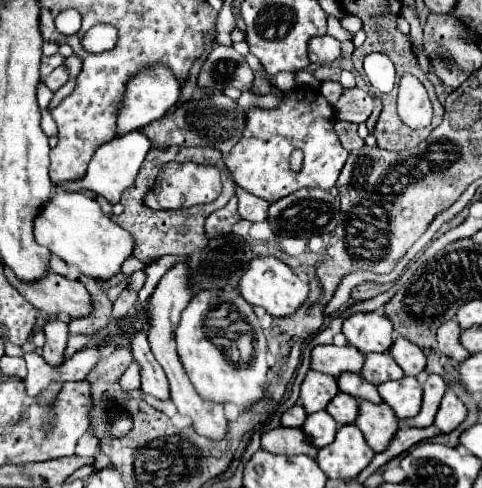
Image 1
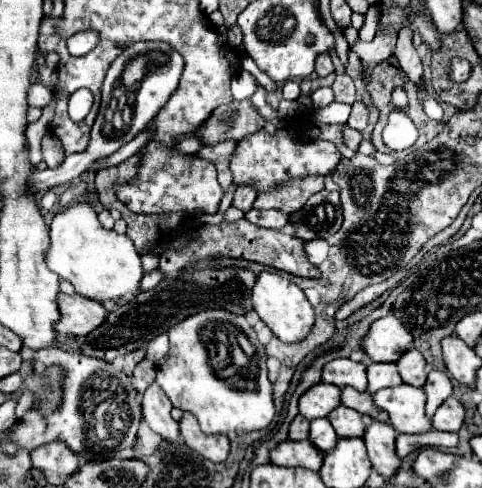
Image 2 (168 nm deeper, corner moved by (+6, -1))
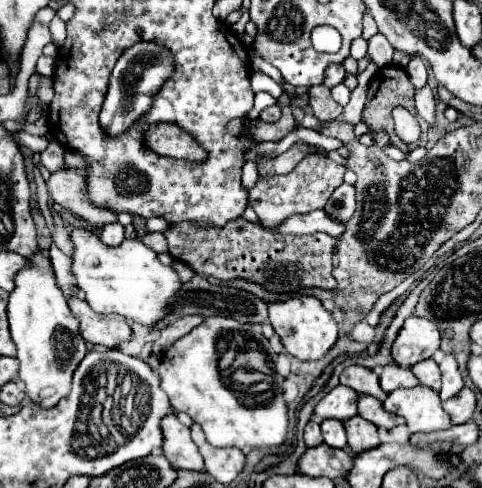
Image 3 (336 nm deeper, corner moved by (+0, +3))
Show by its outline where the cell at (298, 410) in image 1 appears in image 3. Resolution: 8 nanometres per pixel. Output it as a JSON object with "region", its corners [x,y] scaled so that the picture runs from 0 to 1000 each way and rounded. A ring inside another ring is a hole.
{"region":[[[645,861],[645,865],[637,869],[637,877],[633,877],[633,910],[637,910],[641,918],[670,910],[666,877],[662,877],[662,869],[658,869],[658,865],[649,865],[649,861]]]}

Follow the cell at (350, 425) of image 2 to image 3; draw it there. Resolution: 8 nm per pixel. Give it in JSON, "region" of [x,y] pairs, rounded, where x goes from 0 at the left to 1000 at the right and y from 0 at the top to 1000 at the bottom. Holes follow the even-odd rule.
{"region":[[[737,852],[728,861],[716,861],[716,881],[724,898],[724,918],[732,930],[749,930],[753,922],[774,922],[786,914],[786,893],[782,893],[782,873],[753,861],[749,852]]]}

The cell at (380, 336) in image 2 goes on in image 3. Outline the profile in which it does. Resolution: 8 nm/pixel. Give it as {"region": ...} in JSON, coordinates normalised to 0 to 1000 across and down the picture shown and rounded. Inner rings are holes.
{"region":[[[853,648],[840,656],[840,668],[832,672],[815,705],[815,734],[828,750],[853,754],[873,738],[898,734],[898,725],[911,717],[911,705],[915,705],[911,672],[890,656]]]}

